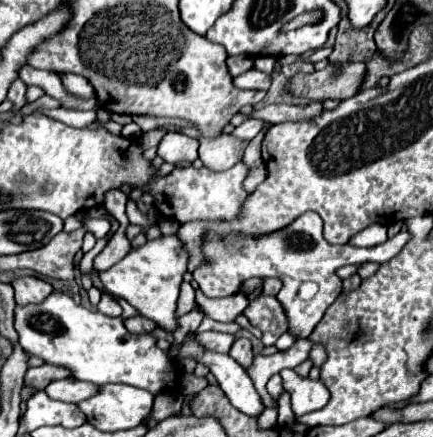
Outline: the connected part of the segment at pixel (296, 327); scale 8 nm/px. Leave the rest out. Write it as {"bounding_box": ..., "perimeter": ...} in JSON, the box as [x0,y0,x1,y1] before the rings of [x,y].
{"bounding_box":[195,211,409,339],"perimeter":[[[309,211],[295,219],[295,223],[291,223],[283,231],[277,231],[275,235],[263,239],[239,239],[233,235],[227,235],[227,239],[215,239],[215,235],[207,235],[207,263],[197,269],[195,281],[207,297],[227,297],[235,295],[237,287],[249,277],[279,277],[283,281],[283,289],[276,297],[287,316],[287,331],[297,339],[305,339],[323,317],[323,311],[341,293],[341,279],[335,275],[339,267],[363,261],[385,263],[389,257],[395,257],[409,239],[407,231],[399,231],[395,237],[369,249],[359,249],[351,245],[329,245],[321,235],[321,227],[321,217]]]}

